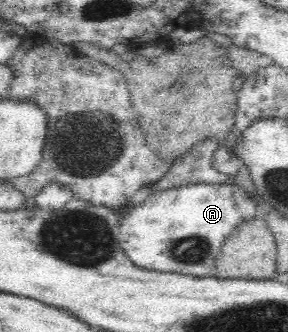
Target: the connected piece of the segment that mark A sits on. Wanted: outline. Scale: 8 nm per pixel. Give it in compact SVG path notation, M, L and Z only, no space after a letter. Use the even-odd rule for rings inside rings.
M196 183L151 193L139 206L124 212L120 216L118 240L136 267L152 272L212 277L214 261L224 239L243 222L256 218L256 213L257 205L238 185ZM170 237L176 237L176 241L170 241Z

